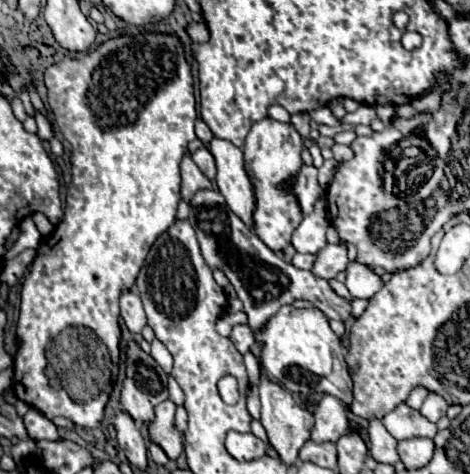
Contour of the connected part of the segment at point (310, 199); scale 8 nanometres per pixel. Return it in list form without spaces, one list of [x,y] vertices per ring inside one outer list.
[[[303,166],[297,174],[297,182],[293,184],[293,192],[299,200],[299,206],[303,214],[309,214],[315,206],[315,202],[321,198],[323,190],[317,182],[317,168],[315,166]]]

